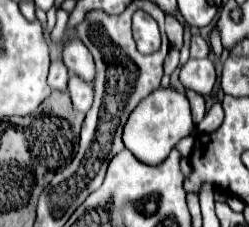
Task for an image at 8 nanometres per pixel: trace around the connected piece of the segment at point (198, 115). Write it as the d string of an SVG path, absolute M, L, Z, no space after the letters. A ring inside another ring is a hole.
M185 90L185 94L187 94L189 102L191 102L191 112L193 112L193 122L195 122L195 124L199 124L199 122L203 120L205 112L207 112L207 108L205 108L205 98L203 98L201 94L197 94L195 90Z

